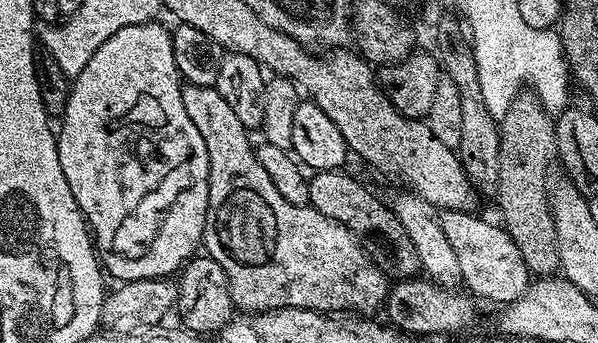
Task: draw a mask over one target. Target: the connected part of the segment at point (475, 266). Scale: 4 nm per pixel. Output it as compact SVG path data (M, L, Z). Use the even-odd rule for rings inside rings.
M440 210L442 230L454 248L461 269L460 281L477 299L507 304L518 300L522 292L530 285L530 271L518 244L508 235L503 225L487 222L484 218L475 218L475 213L467 210Z

